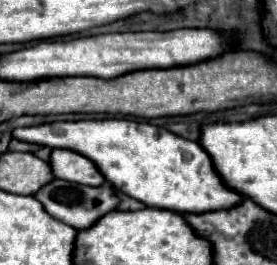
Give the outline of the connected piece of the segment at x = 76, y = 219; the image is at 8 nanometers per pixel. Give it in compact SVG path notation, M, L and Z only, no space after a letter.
M53 179L47 185L43 185L37 193L35 193L37 201L43 203L45 211L51 217L57 217L57 221L67 223L75 229L85 229L89 225L93 225L99 217L103 217L105 213L113 211L119 203L119 199L115 197L115 191L111 185L101 185L101 187L87 187L87 185L79 185L79 183L69 183L69 181L61 181L61 179Z

